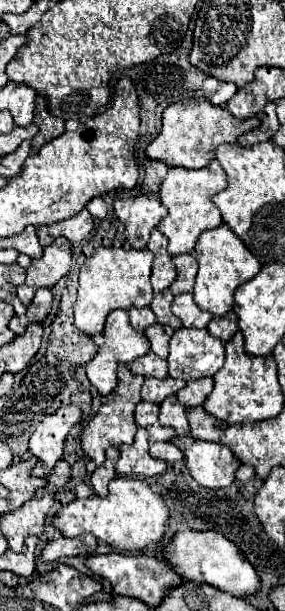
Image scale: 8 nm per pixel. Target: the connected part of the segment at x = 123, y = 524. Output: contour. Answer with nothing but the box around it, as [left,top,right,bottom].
[53,477,169,551]

